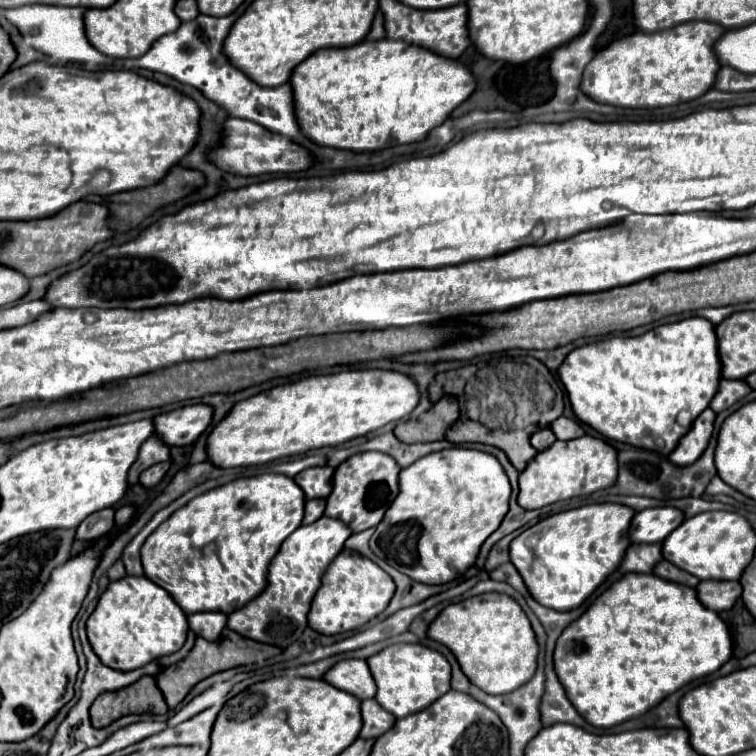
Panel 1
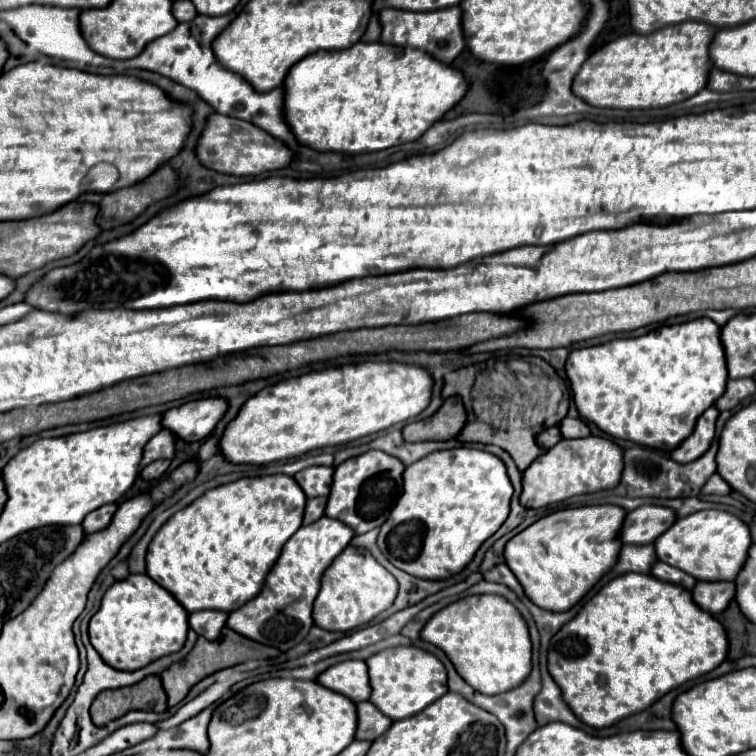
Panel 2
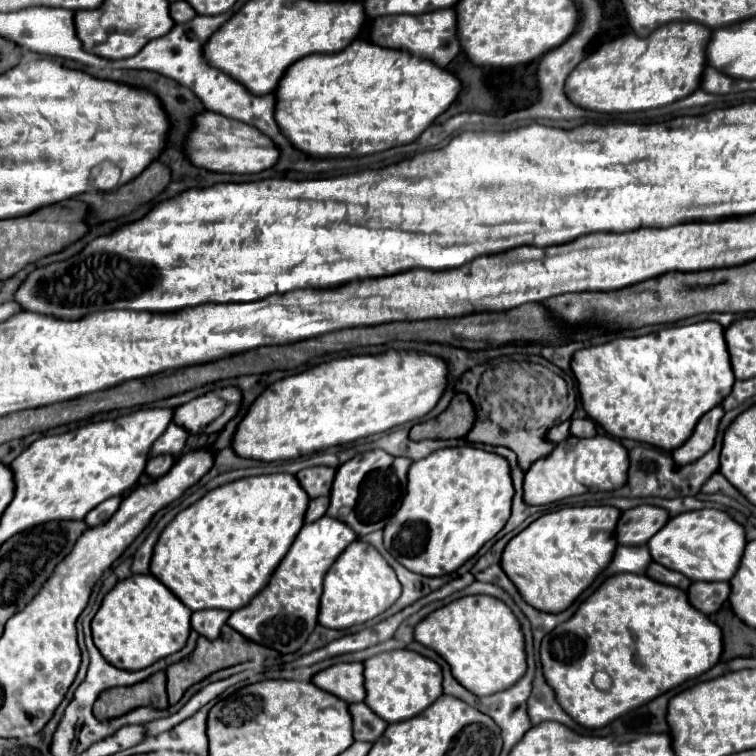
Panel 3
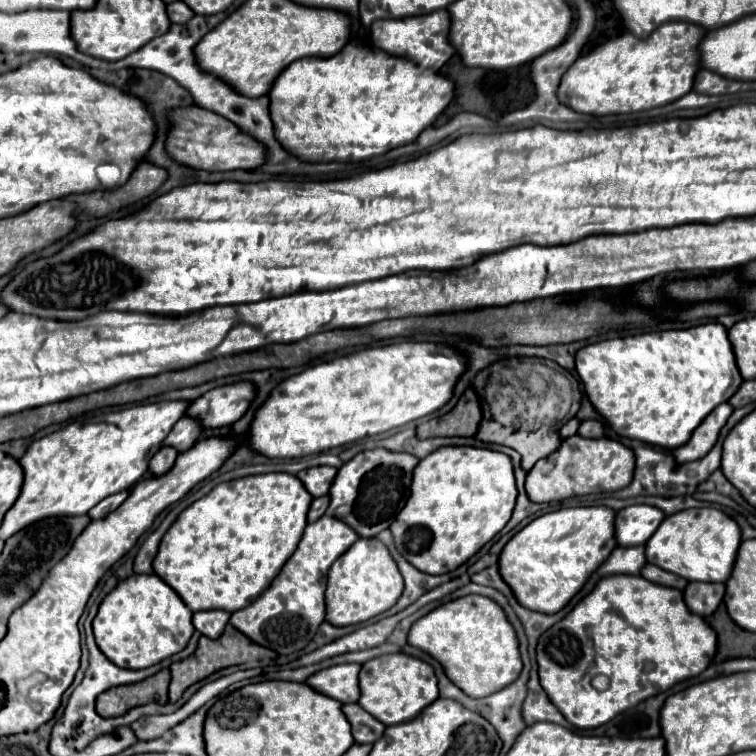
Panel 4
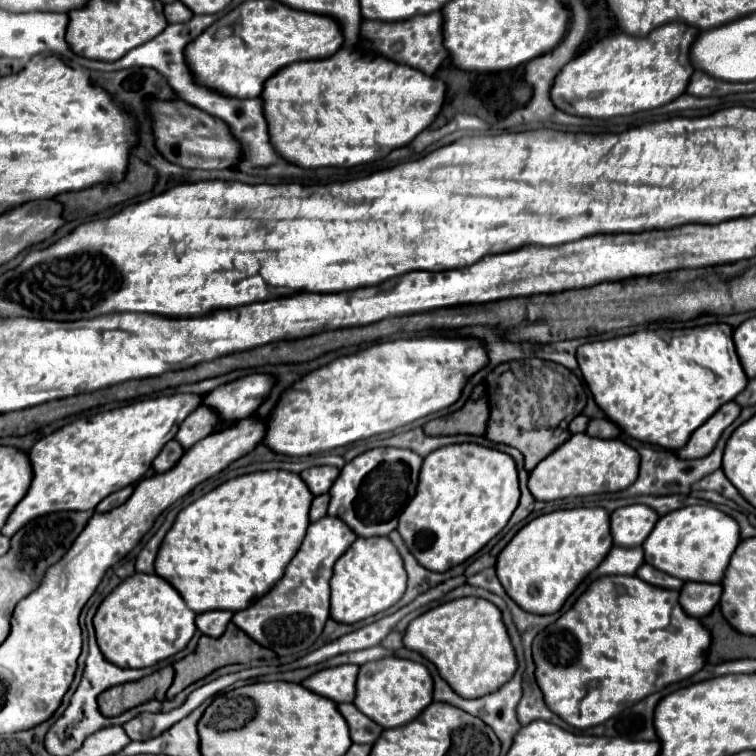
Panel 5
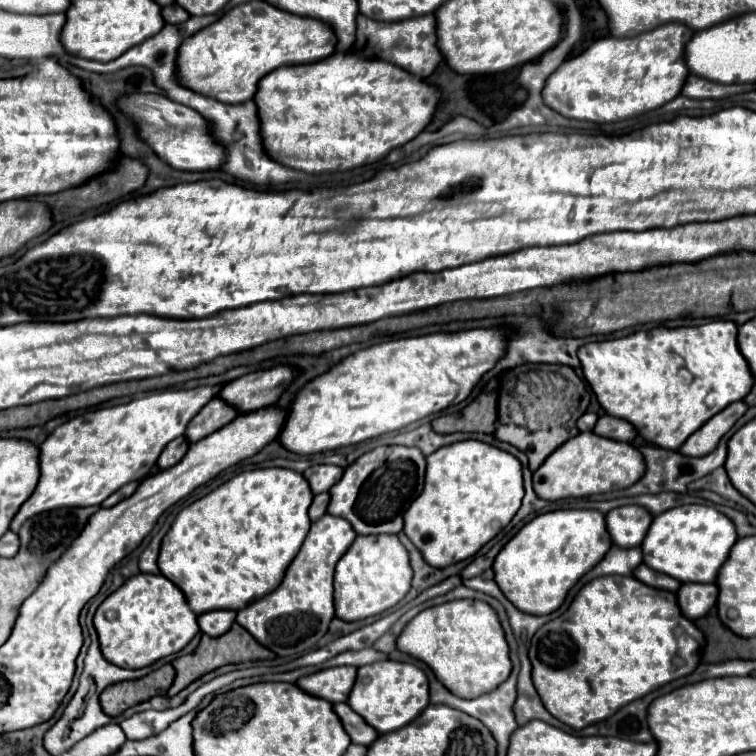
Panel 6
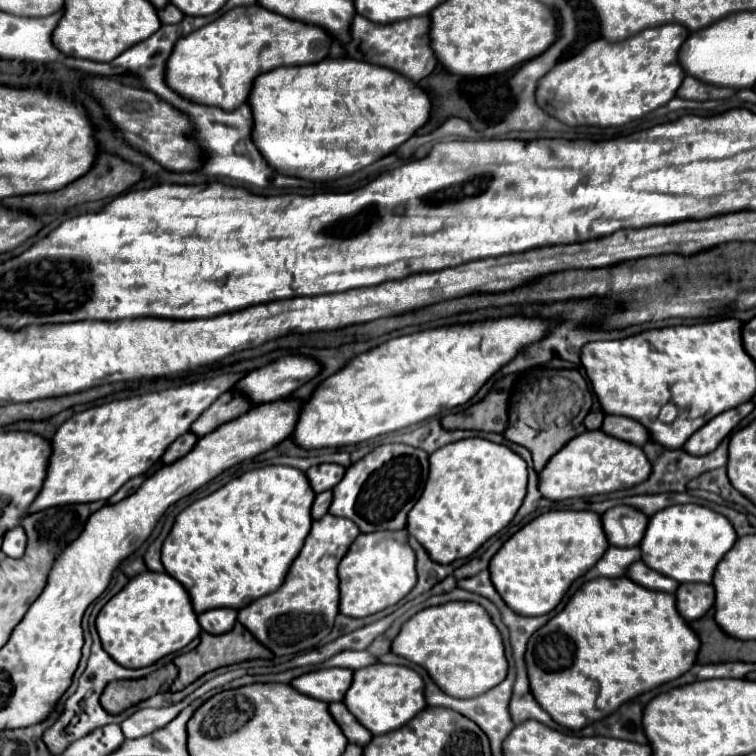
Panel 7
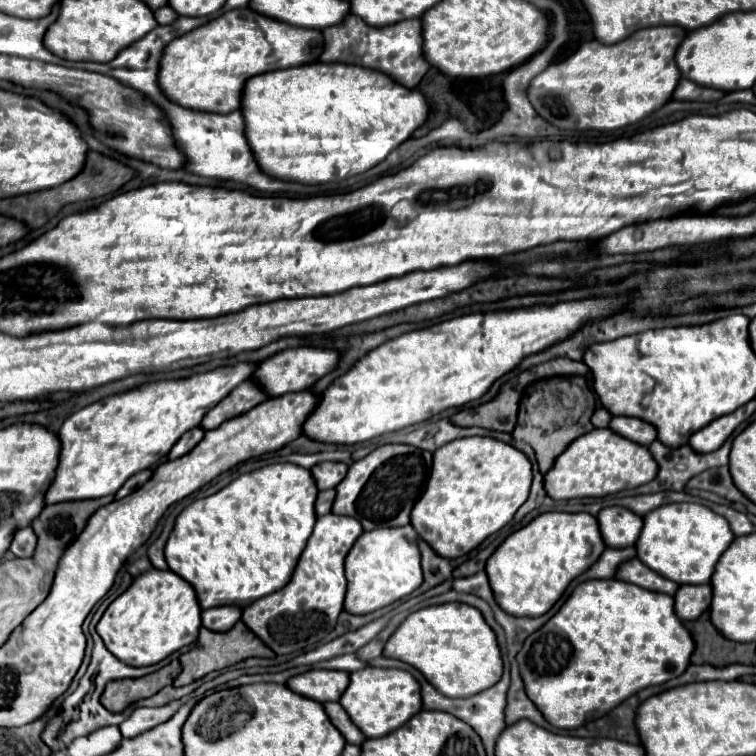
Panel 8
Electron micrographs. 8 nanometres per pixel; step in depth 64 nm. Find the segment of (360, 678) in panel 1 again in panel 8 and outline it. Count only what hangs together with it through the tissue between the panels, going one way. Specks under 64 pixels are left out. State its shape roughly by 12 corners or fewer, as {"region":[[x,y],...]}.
{"region":[[310,670],[288,688],[316,702],[338,702],[350,684],[342,670]]}

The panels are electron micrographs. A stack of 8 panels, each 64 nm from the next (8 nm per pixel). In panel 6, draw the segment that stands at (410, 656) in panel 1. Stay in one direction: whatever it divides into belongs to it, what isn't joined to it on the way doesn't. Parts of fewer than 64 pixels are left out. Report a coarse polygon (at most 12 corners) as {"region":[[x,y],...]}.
{"region":[[410,662],[358,668],[348,698],[380,734],[430,704],[428,678]]}

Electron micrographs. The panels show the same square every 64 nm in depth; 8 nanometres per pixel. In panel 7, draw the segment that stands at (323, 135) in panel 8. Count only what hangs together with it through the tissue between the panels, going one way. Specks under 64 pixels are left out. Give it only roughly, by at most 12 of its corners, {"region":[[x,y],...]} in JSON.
{"region":[[352,58],[260,74],[268,164],[370,166],[430,118],[408,78]]}

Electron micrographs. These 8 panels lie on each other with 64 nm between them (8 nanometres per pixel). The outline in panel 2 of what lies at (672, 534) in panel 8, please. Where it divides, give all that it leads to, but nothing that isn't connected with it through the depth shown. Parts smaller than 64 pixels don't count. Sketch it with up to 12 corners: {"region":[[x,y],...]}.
{"region":[[738,516],[678,518],[658,560],[696,580],[736,580],[752,538]]}

